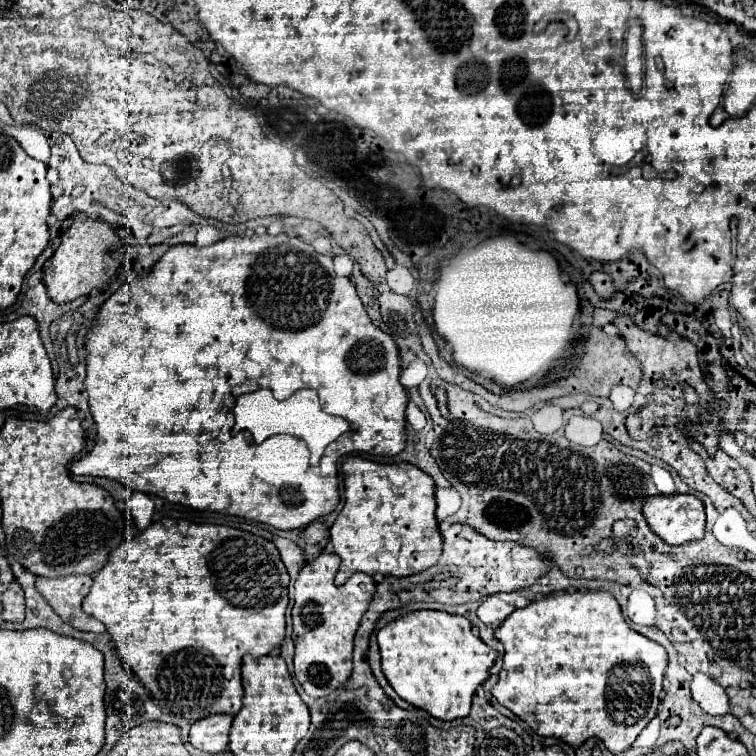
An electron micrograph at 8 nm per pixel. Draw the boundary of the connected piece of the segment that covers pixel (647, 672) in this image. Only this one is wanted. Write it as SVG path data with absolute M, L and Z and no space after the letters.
M558 592L558 594L552 594L552 596L546 596L542 600L534 600L530 602L526 608L522 610L514 610L504 622L500 628L496 628L494 636L504 644L504 666L500 670L500 680L498 684L494 686L492 690L492 696L502 704L506 706L508 710L512 710L520 720L524 720L536 734L540 736L556 736L560 740L564 740L566 744L578 748L582 746L588 738L596 736L600 738L606 748L612 752L612 754L620 754L624 750L628 750L634 740L640 736L640 732L648 726L648 722L656 716L658 712L658 704L660 704L660 692L662 692L662 678L664 678L664 670L666 670L666 664L668 664L668 652L648 640L646 636L634 632L626 620L622 618L622 610L620 610L620 604L616 602L616 598L610 594L610 592Z

